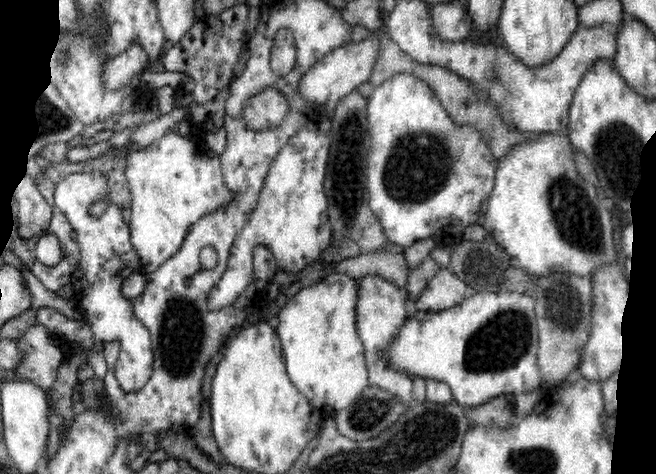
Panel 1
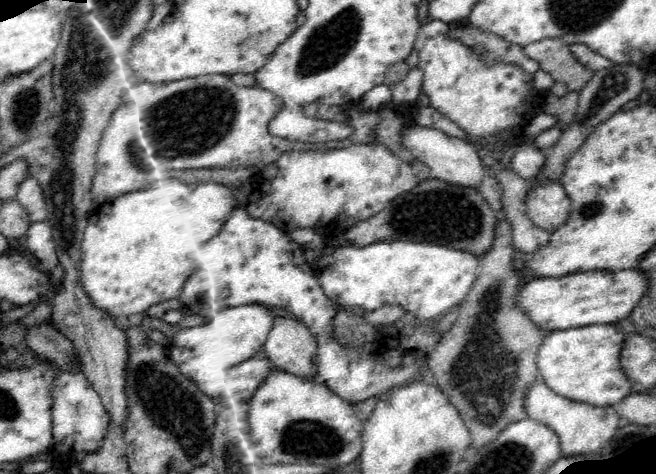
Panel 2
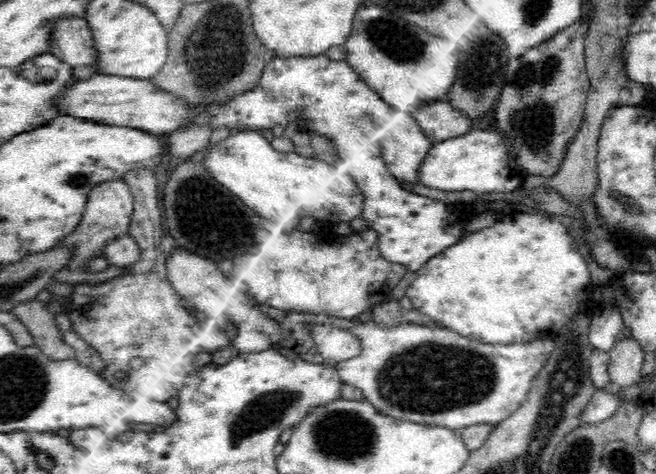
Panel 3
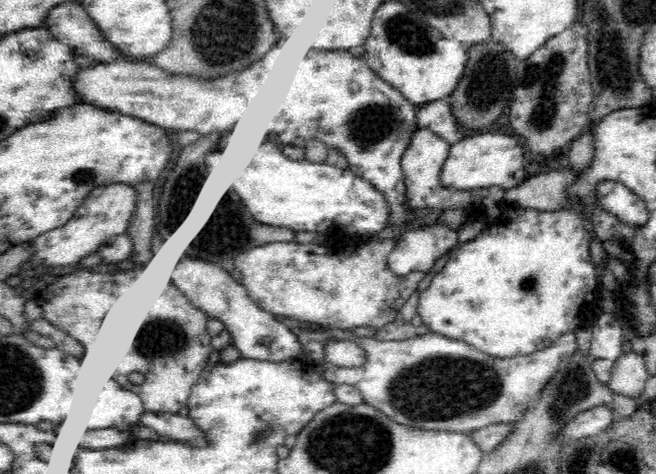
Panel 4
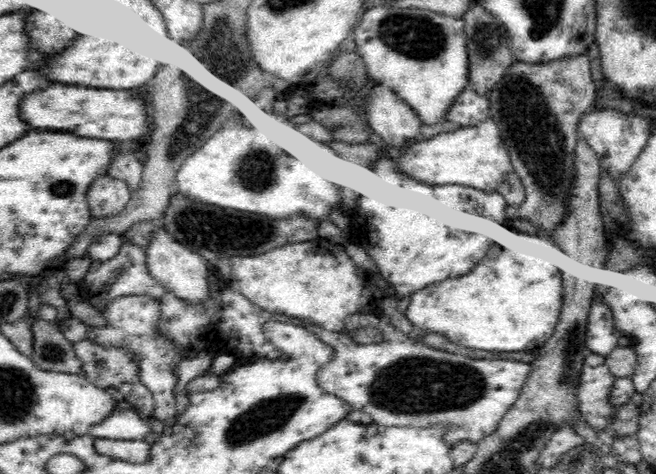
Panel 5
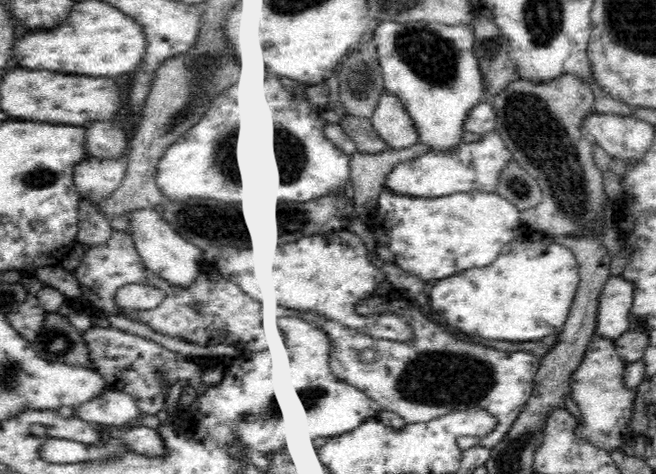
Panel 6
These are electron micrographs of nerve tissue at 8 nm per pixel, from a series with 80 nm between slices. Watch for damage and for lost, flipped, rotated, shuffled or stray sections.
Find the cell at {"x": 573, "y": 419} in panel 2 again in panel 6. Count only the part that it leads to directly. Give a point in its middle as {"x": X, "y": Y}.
{"x": 171, "y": 27}

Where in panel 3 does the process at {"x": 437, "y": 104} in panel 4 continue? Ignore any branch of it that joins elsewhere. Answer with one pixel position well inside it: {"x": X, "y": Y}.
{"x": 440, "y": 122}

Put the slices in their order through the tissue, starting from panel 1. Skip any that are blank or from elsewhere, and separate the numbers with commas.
1, 6, 5, 2, 3, 4

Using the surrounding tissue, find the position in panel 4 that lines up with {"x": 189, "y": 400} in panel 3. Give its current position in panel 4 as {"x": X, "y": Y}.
{"x": 198, "y": 408}

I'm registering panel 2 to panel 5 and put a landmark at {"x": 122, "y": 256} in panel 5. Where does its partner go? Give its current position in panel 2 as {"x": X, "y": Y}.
{"x": 512, "y": 162}

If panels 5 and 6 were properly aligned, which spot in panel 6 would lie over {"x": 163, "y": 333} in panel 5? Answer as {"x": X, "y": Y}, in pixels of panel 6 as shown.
{"x": 164, "y": 325}

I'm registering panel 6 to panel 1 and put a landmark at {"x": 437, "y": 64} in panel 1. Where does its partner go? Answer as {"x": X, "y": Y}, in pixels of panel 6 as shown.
{"x": 135, "y": 140}

